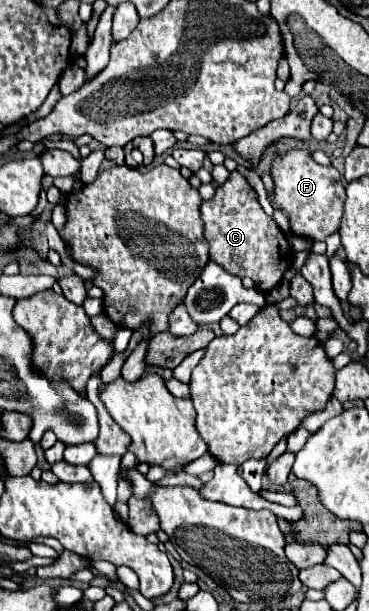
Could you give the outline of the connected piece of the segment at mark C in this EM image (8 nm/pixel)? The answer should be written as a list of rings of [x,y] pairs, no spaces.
[[[232,173],[228,181],[216,189],[214,199],[202,203],[202,217],[212,261],[224,265],[228,273],[250,277],[262,293],[268,293],[282,281],[294,261],[294,251],[278,225],[262,211],[256,191],[240,173]]]

